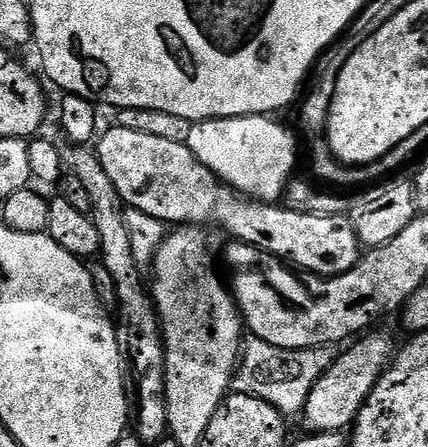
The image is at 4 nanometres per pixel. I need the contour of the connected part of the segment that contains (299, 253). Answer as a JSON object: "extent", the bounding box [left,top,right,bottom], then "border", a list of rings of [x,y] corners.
{"extent":[97,127,361,277],"border":[[[131,127],[105,131],[98,136],[97,154],[128,208],[168,225],[224,223],[231,230],[232,240],[250,243],[315,277],[344,275],[359,262],[361,244],[347,215],[313,216],[286,210],[275,203],[252,201],[216,177],[187,148],[186,142],[134,131]]]}

